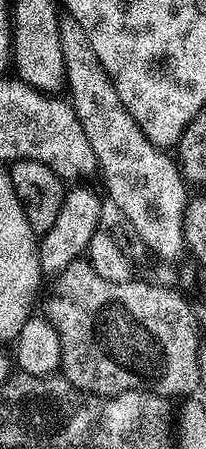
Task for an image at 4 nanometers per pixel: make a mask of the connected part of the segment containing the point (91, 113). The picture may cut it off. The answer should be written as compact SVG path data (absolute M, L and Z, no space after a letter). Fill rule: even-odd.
M69 16L60 21L60 52L64 52L66 86L70 90L68 101L80 120L80 128L84 128L84 136L88 136L88 144L92 144L100 176L106 180L106 190L110 193L109 201L114 202L136 228L154 258L176 261L186 250L184 212L188 201L188 184L182 178L177 161L171 155L169 158L163 147L152 144L140 124L132 120L84 28Z

